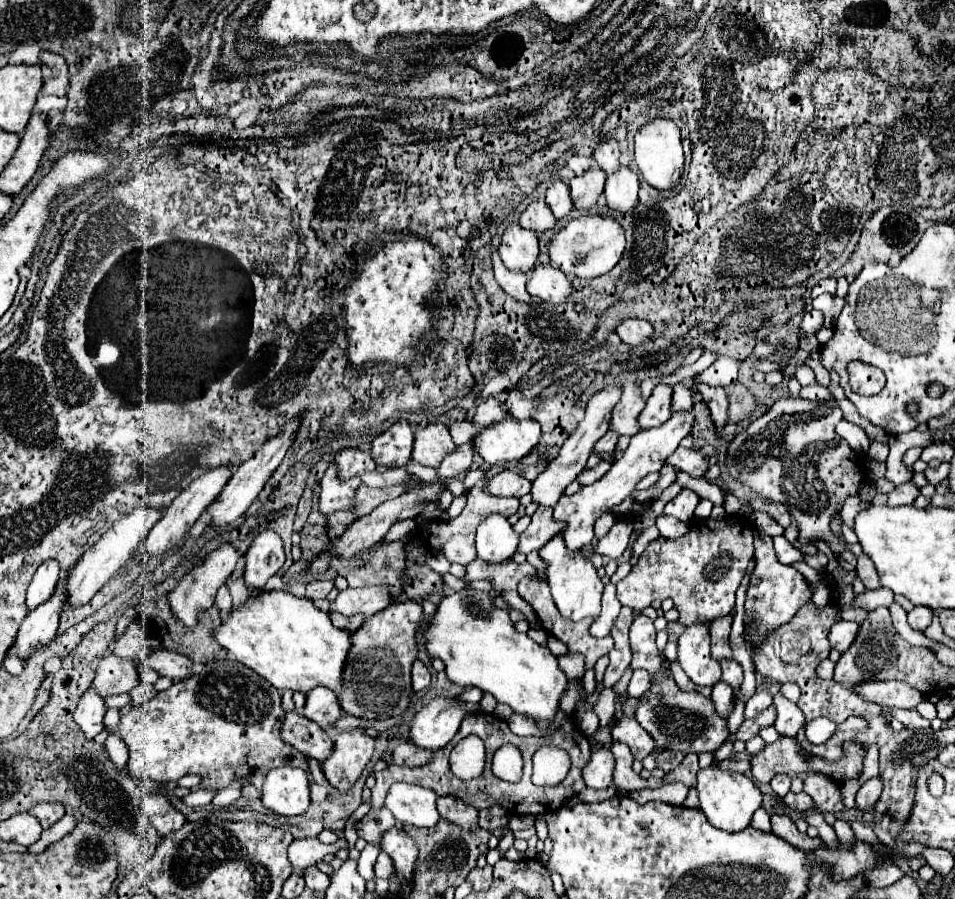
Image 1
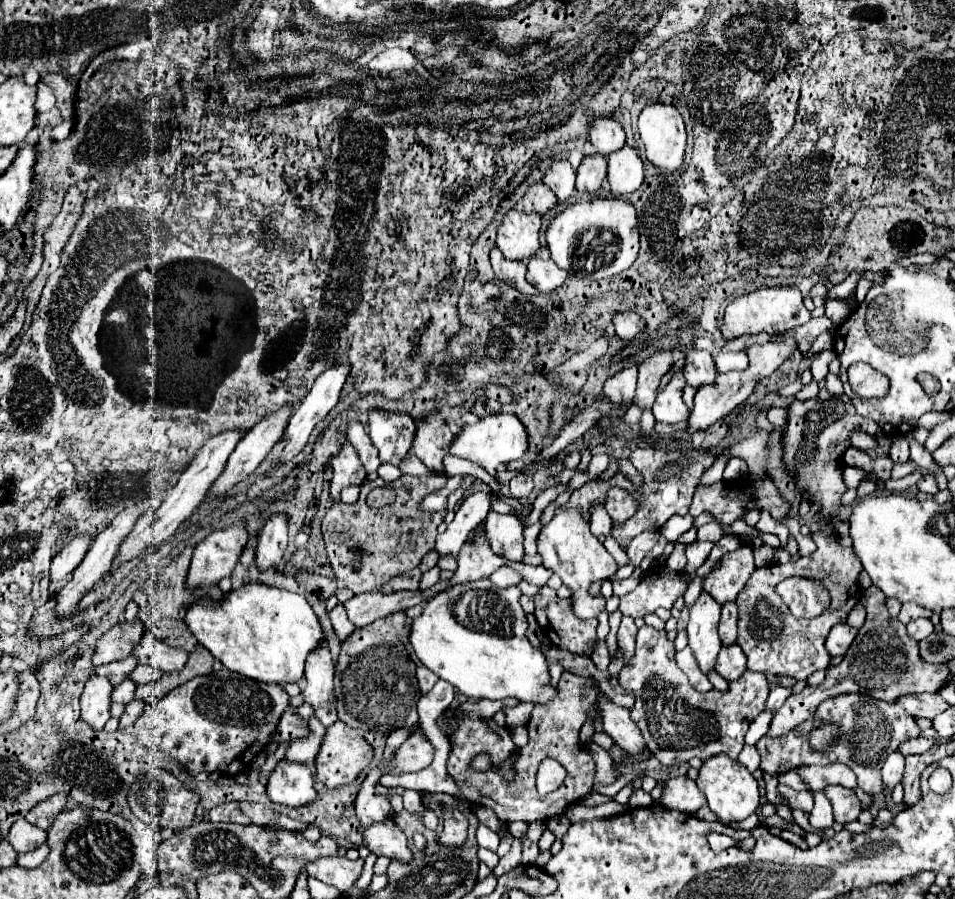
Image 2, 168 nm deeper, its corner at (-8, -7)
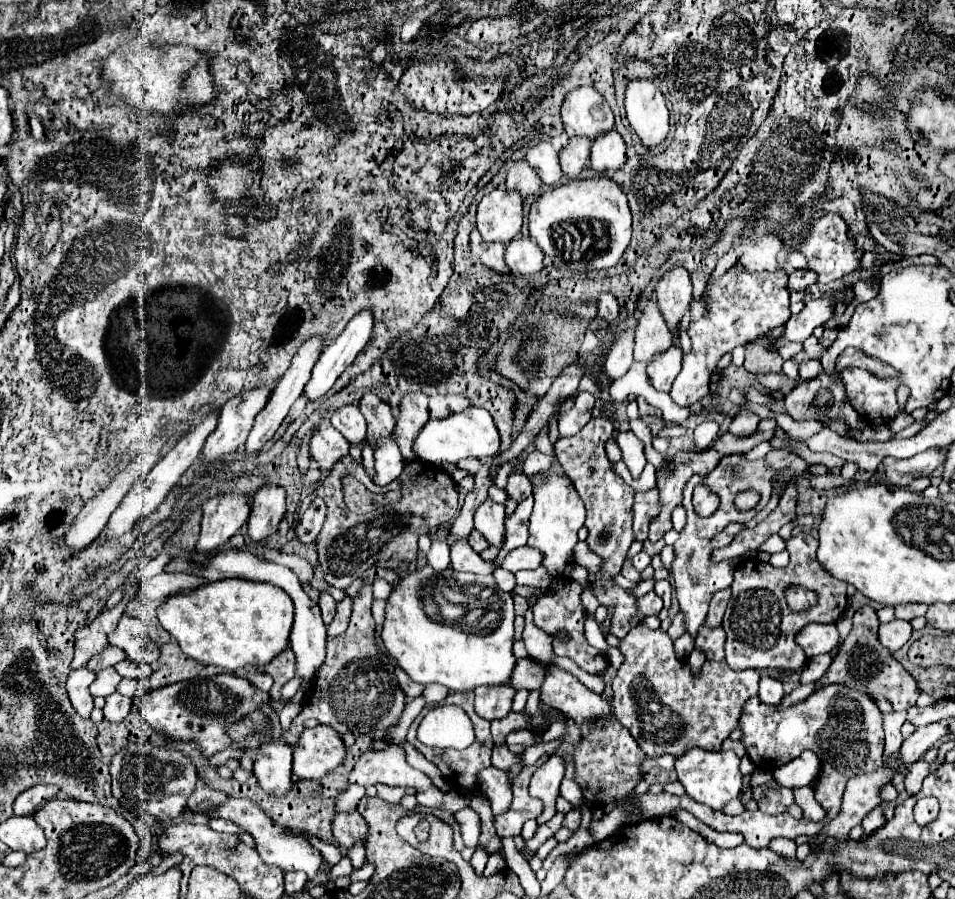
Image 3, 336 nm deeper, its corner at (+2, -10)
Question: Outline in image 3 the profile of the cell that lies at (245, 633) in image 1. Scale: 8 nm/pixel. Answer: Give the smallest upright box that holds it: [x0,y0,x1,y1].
[158,579,294,673]

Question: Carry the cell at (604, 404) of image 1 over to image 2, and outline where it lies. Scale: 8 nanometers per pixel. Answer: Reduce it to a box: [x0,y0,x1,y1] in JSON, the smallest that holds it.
[604,366,638,404]

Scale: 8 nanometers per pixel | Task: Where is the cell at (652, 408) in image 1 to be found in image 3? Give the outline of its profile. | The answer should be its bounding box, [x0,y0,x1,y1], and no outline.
[648,347,682,391]

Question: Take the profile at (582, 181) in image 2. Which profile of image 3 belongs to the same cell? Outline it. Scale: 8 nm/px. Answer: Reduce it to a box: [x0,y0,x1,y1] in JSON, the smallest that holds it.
[560,137,592,179]

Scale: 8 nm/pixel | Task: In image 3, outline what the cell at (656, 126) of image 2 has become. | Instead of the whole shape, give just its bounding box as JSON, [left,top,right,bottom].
[626,81,668,147]

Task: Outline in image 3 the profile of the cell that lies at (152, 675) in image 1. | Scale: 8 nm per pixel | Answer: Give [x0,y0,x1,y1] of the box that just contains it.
[114,661,152,679]

